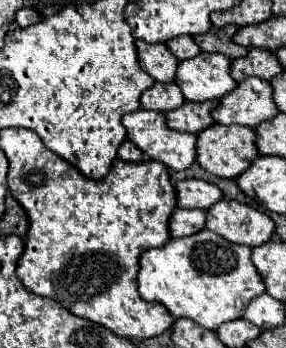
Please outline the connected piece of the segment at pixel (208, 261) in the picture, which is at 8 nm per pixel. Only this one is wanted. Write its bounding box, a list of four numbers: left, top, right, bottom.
[138,228,264,330]

